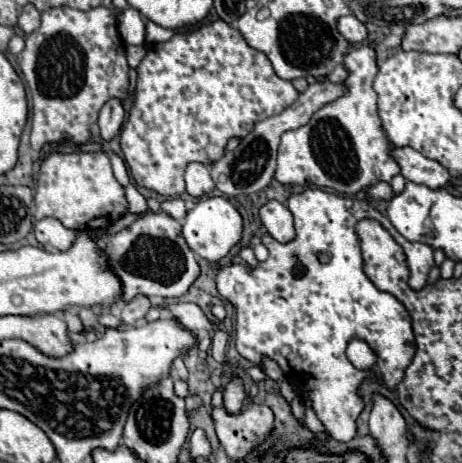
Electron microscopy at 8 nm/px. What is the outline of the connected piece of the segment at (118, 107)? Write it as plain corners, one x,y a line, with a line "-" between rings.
110,99
98,117
98,127
100,127
100,139
102,141
110,141
112,137
118,135
120,127
124,121
124,107
118,99

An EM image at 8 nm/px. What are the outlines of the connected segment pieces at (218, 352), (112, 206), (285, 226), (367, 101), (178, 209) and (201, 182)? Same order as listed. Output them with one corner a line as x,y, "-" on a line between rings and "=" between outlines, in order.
214,331
214,337
212,337
212,349
210,349
210,355
220,361
220,363
228,363
228,357
226,357
226,343
228,343
228,333
226,331
=
52,153
40,167
38,191
34,193
36,219
54,217
68,229
100,229
110,227
126,213
126,197
122,185
112,173
108,155
104,153
=
270,201
260,209
260,219
264,223
264,227
268,229
268,233
280,241
280,243
288,243
292,241
292,237
296,237
296,229
292,229
294,225
294,217
288,211
288,207
284,207
278,201
=
368,45
350,47
344,59
344,67
350,71
348,79
344,81
348,89
346,95
322,107
304,127
286,131
282,135
282,145
278,147
278,169
276,169
276,179
282,185
314,185
314,187
332,189
342,195
356,195
356,193
368,191
372,185
380,181
390,183
392,177
400,173
400,165
396,165
396,159
392,157
394,145
392,141
388,141
380,125
380,115
378,115
378,105
376,105
378,95
372,89
372,79
378,73
374,49
=
168,199
168,201
164,201
162,203
162,211
166,211
168,215
172,215
176,221
184,221
184,217
186,217
186,213
188,213
188,209
186,209
186,203
184,203
184,199
=
190,163
186,169
186,191
192,197
202,197
214,189
208,167
202,163

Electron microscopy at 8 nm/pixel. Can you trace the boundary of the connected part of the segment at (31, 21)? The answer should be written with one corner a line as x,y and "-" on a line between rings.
26,5
18,17
18,27
28,35
40,27
40,11
34,5

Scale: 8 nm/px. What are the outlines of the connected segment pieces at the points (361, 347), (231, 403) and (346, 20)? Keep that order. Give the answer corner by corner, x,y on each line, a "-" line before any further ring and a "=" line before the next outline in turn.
350,341
348,349
346,349
346,355
348,359
358,367
358,369
370,369
374,363
376,363
376,355
374,351
364,343
364,341
=
232,375
230,381
224,387
224,407
226,407
226,411
232,413
232,415
240,413
246,399
248,399
248,393
244,389
244,381
238,375
=
354,15
340,17
338,29
340,29
340,33
342,33
352,45
362,45
362,43
366,43
368,37
370,37
366,25
364,25
362,21
358,21

